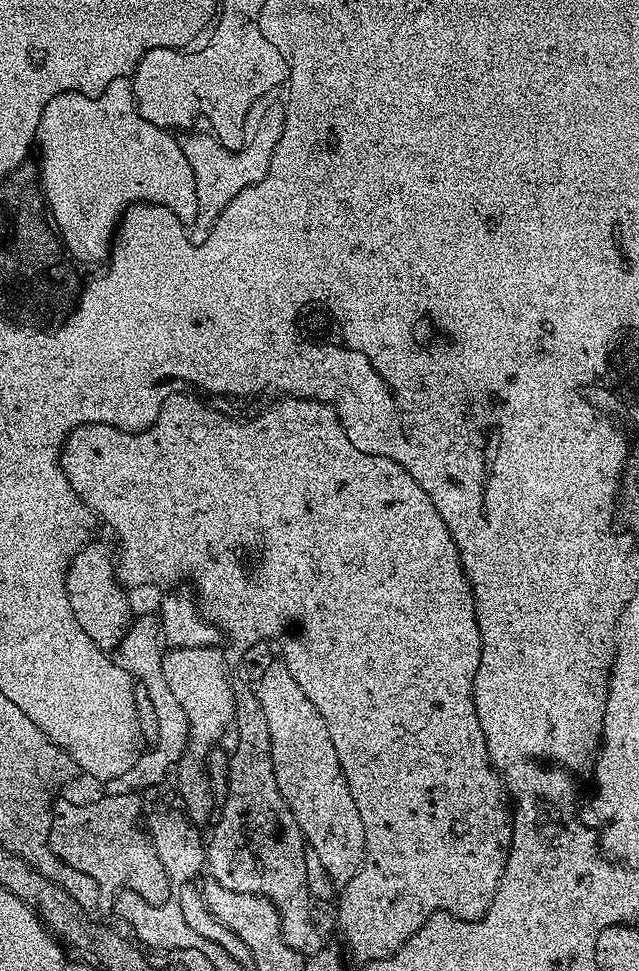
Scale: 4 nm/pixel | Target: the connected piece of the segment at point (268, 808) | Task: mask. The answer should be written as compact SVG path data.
M242 679L239 686L239 740L240 749L236 753L236 758L232 761L231 772L231 792L225 798L224 803L221 806L220 821L217 826L212 830L212 838L210 839L211 853L209 858L212 862L212 873L214 878L219 884L227 889L233 889L237 894L255 894L255 892L268 892L268 896L272 896L272 900L276 900L275 912L280 919L281 938L285 943L290 943L294 946L294 950L306 950L307 952L314 952L318 950L318 945L314 939L314 932L312 932L312 924L310 921L310 913L304 909L304 899L310 895L310 888L308 888L308 864L304 861L304 854L306 855L306 843L303 834L300 832L298 822L295 821L294 814L291 813L290 806L284 800L282 794L279 792L278 782L275 781L274 766L271 762L271 746L270 746L270 734L266 726L266 714L262 714L262 706L258 702L256 697L256 689L247 679Z

